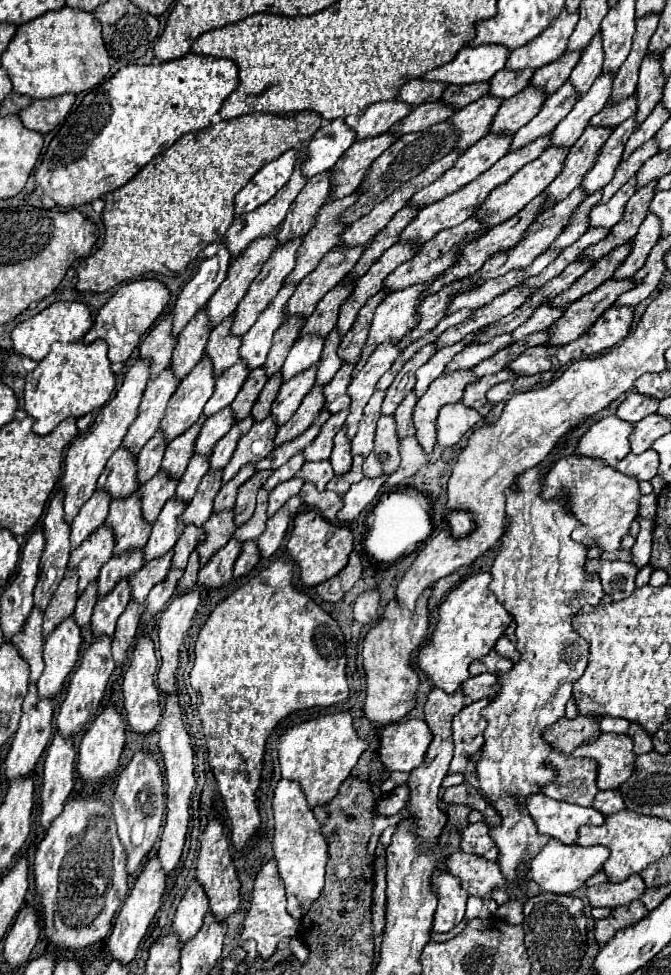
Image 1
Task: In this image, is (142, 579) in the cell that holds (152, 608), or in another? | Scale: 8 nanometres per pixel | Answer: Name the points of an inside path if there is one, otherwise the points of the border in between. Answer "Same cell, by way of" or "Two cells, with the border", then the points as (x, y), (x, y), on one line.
Two cells, with the border (146, 603), (151, 588), (166, 578), (172, 565)

